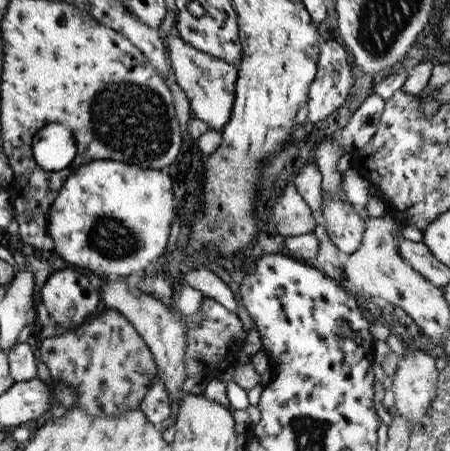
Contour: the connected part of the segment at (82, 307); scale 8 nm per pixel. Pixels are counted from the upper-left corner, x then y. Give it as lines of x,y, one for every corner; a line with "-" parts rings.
67,266
53,272
42,285
39,297
46,307
49,317
54,319
58,332
70,331
82,325
87,316
97,307
101,297
99,291
89,283
80,270

